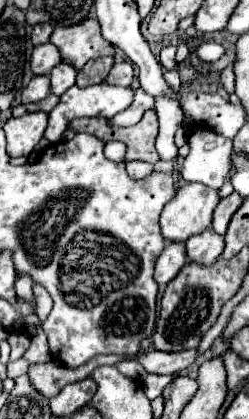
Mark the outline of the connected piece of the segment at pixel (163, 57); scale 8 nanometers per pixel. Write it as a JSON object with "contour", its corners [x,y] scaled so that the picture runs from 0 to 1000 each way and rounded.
{"contour":[[[699,105],[667,110],[667,115],[643,124],[643,134],[635,134],[635,148],[651,153],[651,162],[659,162],[659,167],[691,167],[691,162],[707,162],[699,134],[707,134],[707,110],[699,110]]]}

